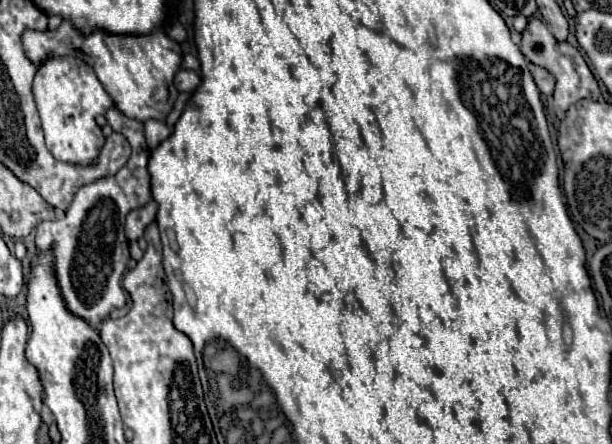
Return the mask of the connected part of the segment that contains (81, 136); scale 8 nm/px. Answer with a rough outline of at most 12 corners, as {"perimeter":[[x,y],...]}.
{"perimeter":[[54,57],[34,77],[46,147],[94,165],[96,115],[114,103],[94,69]]}

